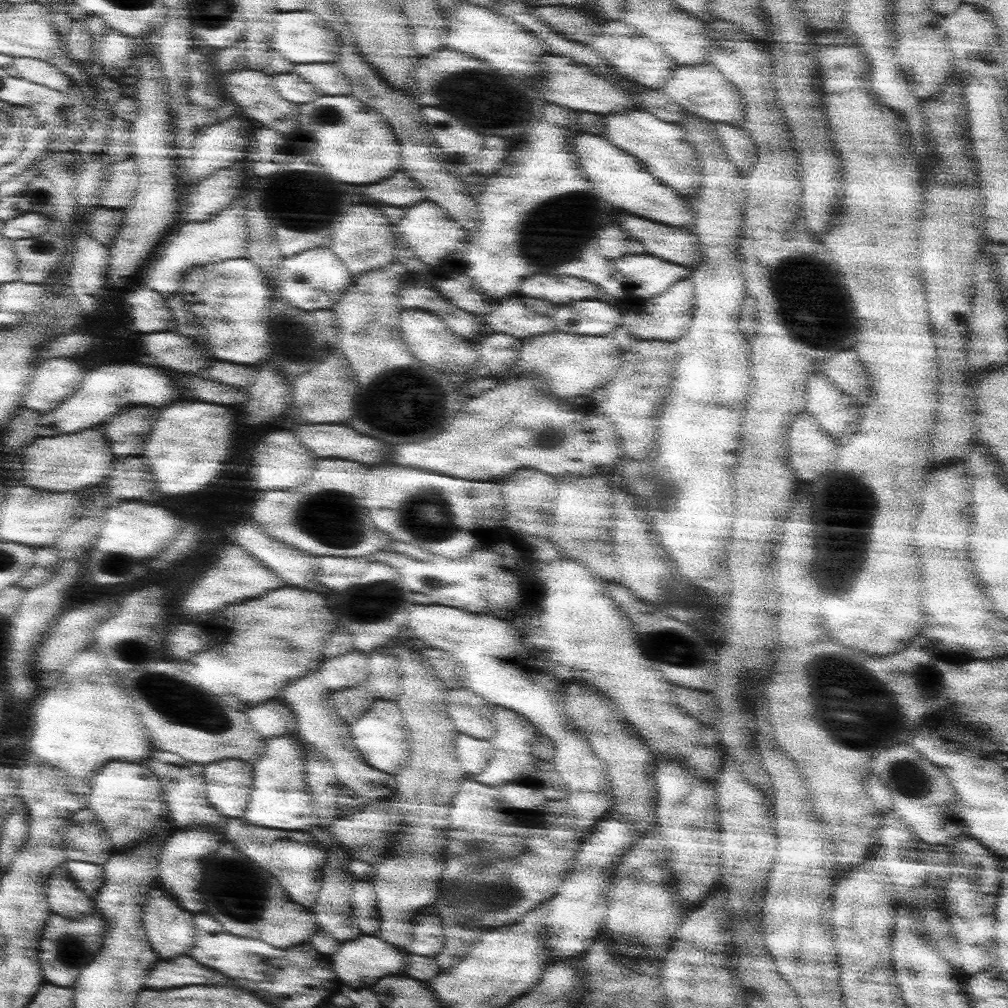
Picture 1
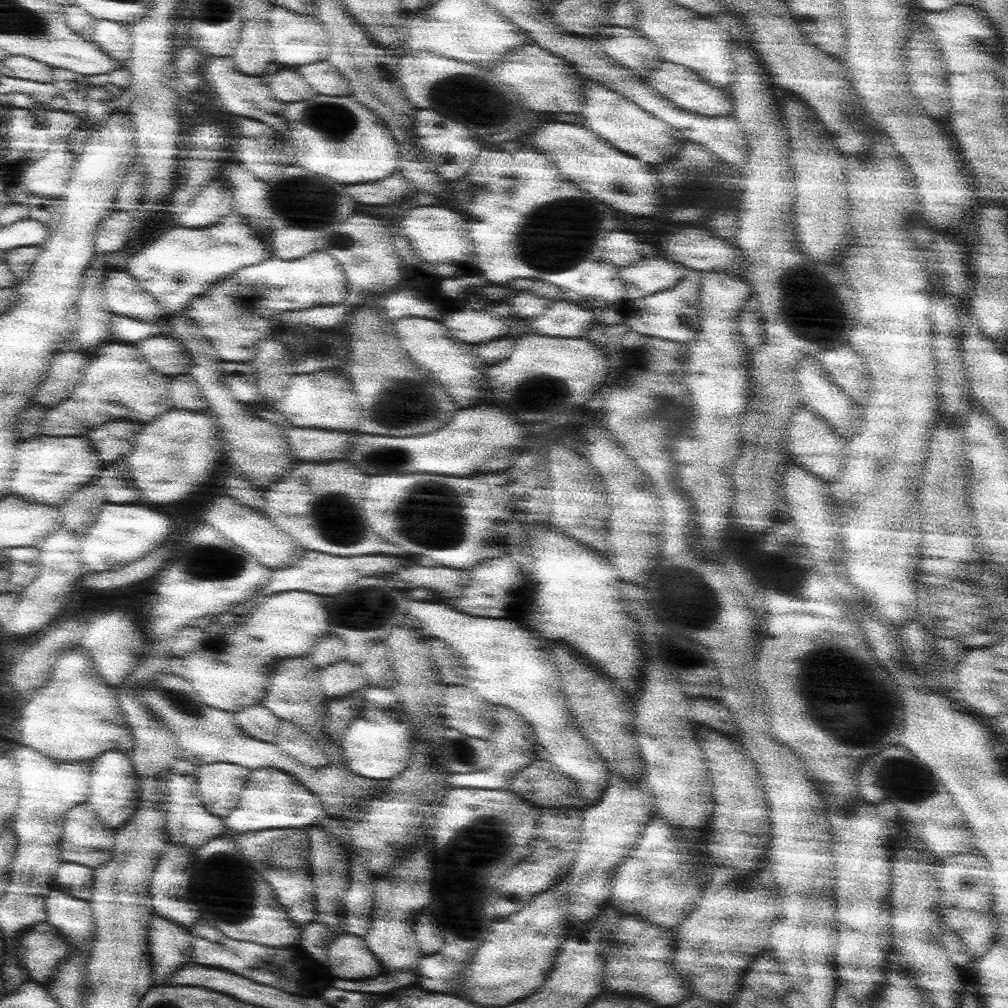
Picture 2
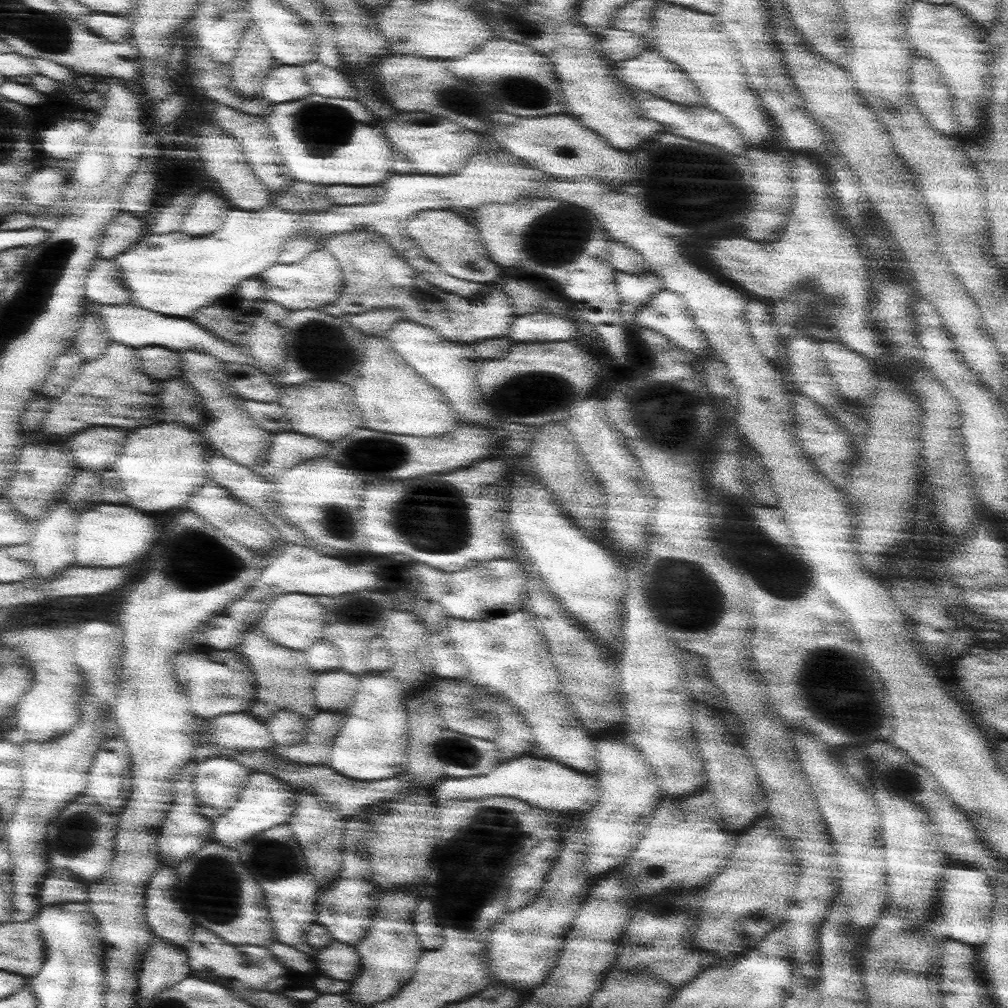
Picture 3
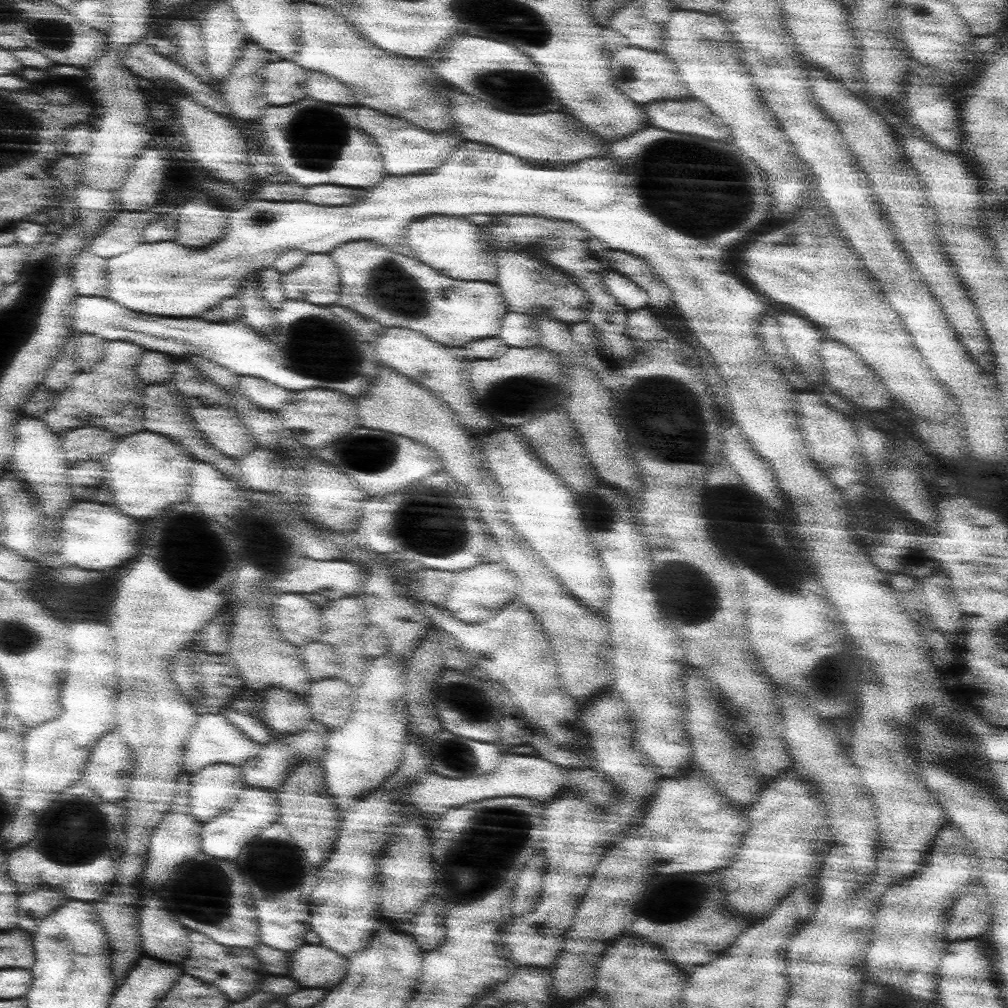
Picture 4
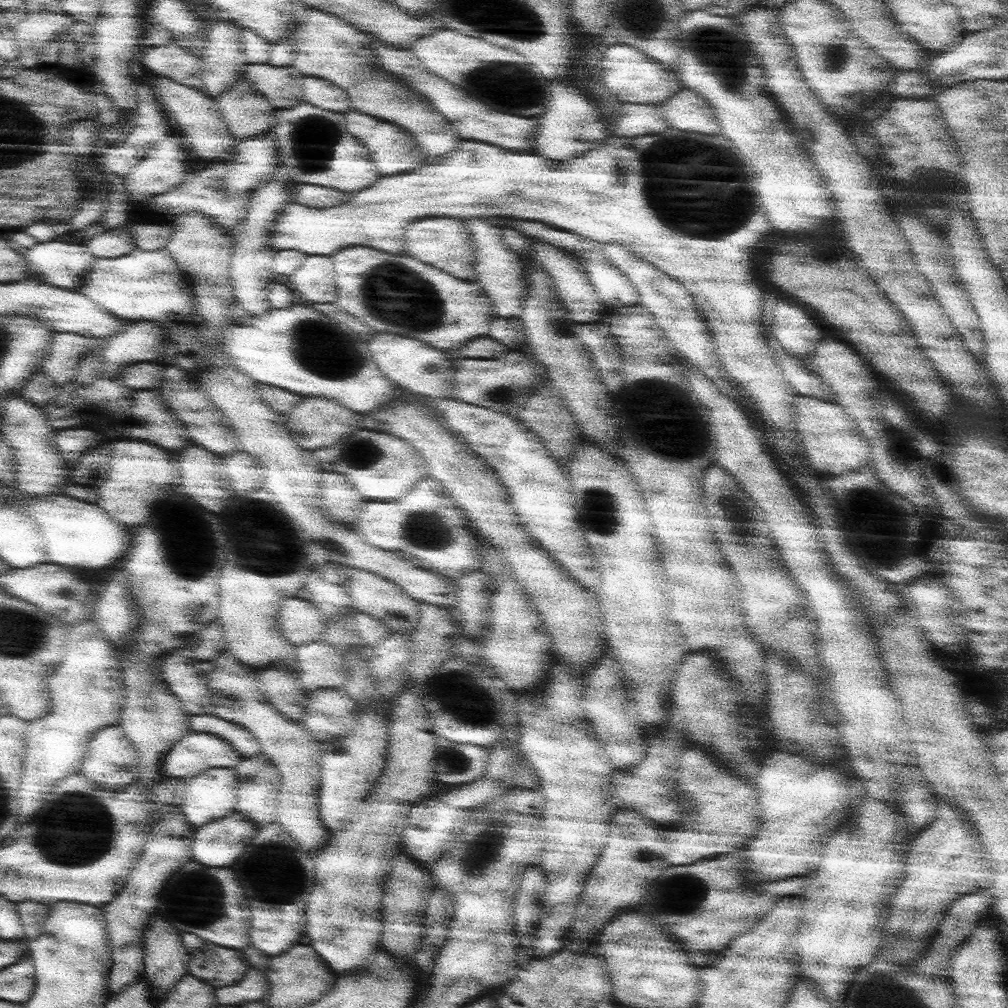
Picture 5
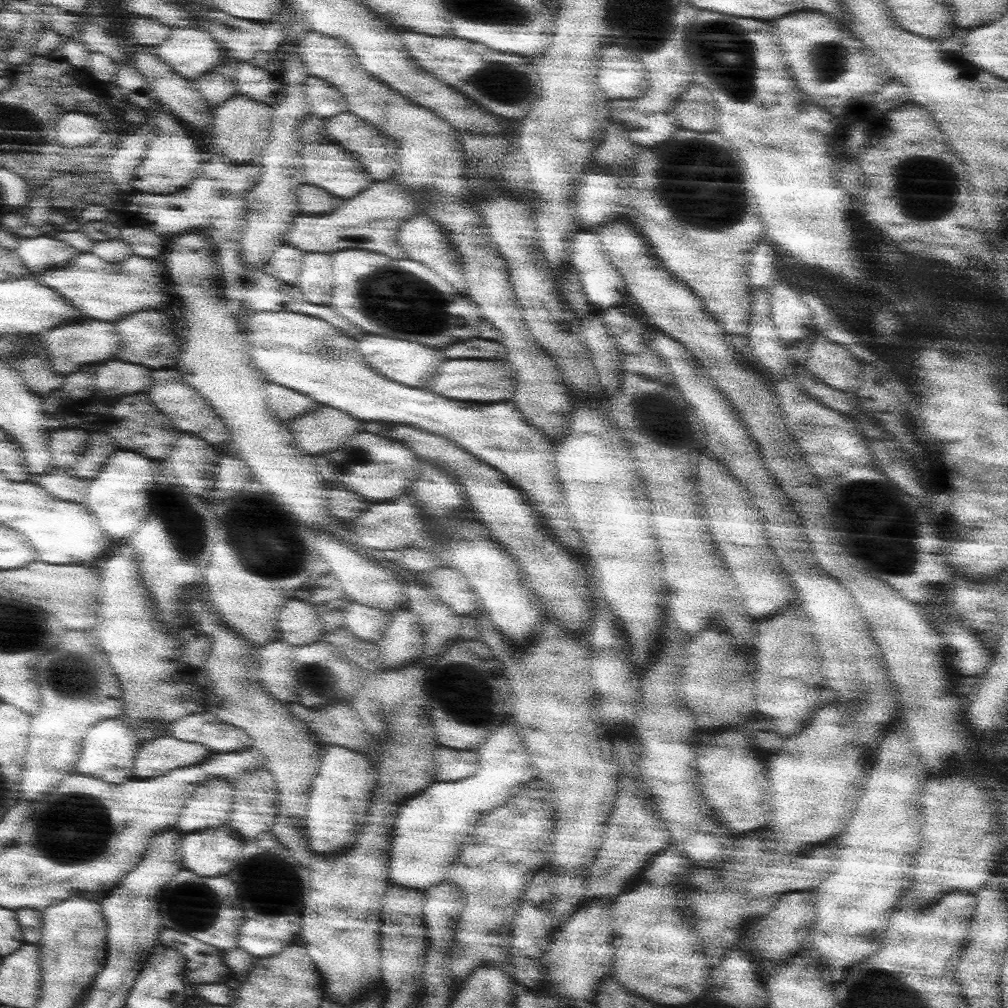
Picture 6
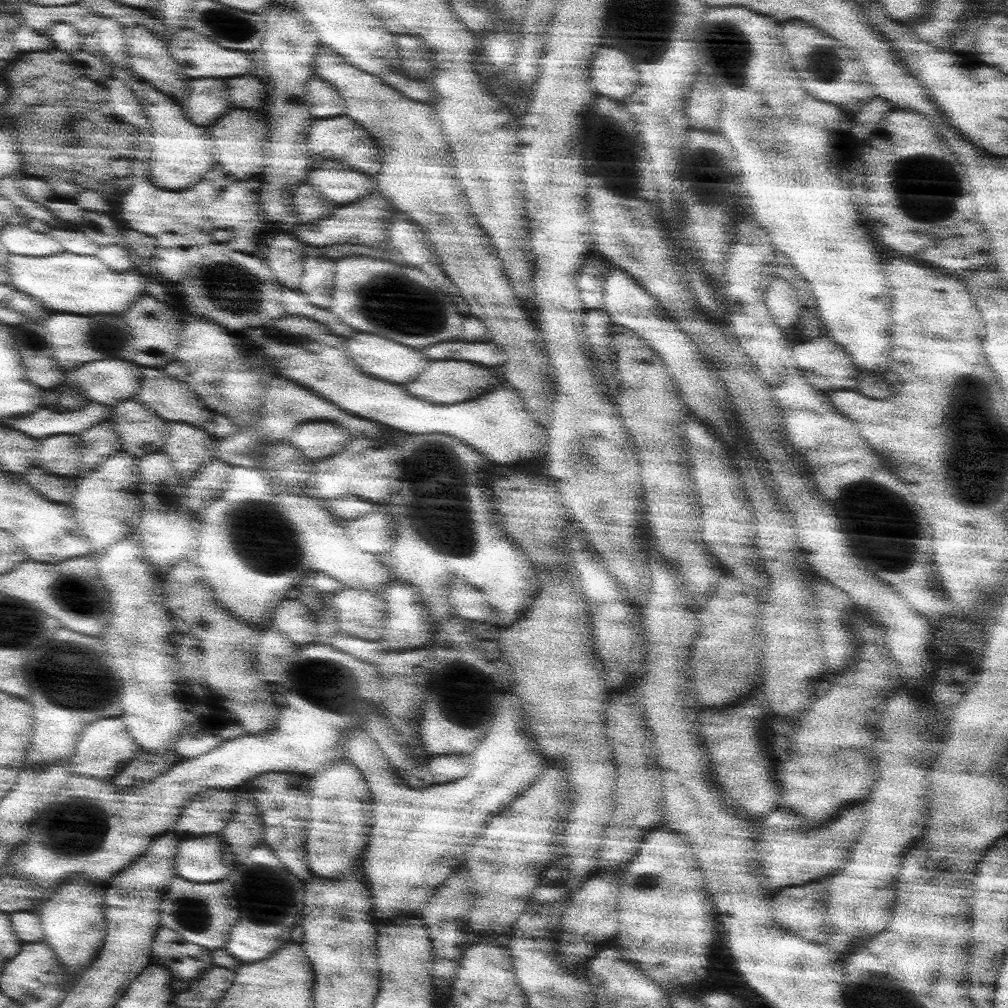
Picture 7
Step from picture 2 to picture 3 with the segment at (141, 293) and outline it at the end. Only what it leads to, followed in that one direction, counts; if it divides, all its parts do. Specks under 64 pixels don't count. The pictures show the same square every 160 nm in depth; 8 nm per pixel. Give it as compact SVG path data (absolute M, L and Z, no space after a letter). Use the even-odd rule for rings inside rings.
M99 258L86 278L86 296L100 304L130 304L131 296L123 285L121 268L115 259Z

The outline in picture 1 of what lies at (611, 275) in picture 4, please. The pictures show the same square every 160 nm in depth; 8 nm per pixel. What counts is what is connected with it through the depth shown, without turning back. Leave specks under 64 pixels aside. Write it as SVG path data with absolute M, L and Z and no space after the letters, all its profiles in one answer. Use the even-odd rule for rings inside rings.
M653 254L626 256L614 259L616 270L632 276L632 282L644 291L644 298L652 298L668 290L675 282L690 279L694 267L673 263Z

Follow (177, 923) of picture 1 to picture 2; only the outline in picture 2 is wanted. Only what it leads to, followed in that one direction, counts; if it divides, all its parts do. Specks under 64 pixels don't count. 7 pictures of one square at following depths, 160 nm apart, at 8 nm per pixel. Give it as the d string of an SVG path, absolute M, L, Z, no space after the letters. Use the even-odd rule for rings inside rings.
M154 914L148 936L151 954L152 985L164 984L192 956L190 929L178 926L166 917Z

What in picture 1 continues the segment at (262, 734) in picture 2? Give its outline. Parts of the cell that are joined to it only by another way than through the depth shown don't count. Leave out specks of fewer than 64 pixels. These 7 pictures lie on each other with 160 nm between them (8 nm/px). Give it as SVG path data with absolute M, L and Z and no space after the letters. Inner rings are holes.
M278 700L254 705L246 710L250 722L260 734L269 737L281 737L296 731L297 719L289 706Z

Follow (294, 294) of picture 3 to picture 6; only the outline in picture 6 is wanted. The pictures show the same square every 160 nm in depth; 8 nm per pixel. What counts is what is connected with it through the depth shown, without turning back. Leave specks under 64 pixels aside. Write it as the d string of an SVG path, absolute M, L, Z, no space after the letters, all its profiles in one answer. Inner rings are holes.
M307 252L302 259L296 286L304 295L306 302L330 305L334 284L334 268L330 254Z

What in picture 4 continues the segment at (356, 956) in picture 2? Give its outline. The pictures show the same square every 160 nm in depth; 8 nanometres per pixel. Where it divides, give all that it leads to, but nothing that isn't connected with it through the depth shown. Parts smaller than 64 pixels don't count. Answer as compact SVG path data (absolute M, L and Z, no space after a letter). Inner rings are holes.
M306 943L304 946L289 952L290 978L294 978L296 982L301 984L304 989L329 989L341 984L348 972L349 959L323 945L315 945Z

